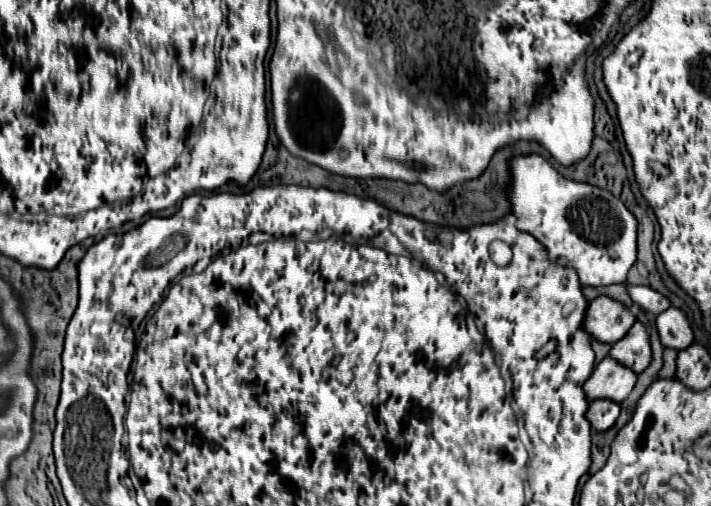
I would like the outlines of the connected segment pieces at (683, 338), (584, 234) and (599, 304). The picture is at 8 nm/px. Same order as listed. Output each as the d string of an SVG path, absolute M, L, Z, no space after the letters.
M668 307L656 317L656 327L660 333L660 341L664 347L672 347L676 351L688 347L694 339L690 321L686 313L678 307Z
M524 155L512 159L512 213L518 217L518 227L532 233L548 247L554 259L570 263L578 271L582 285L612 285L626 279L636 261L636 231L638 221L630 209L610 191L590 183L580 183L562 177L544 157Z
M600 295L588 305L584 327L590 331L590 335L594 335L594 339L612 345L628 333L634 321L636 315L630 311L630 307L608 295Z

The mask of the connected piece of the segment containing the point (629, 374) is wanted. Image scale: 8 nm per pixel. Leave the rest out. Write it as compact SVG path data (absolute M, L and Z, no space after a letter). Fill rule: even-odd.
M606 355L594 369L592 377L586 381L584 391L590 399L612 399L622 403L636 383L636 373Z

